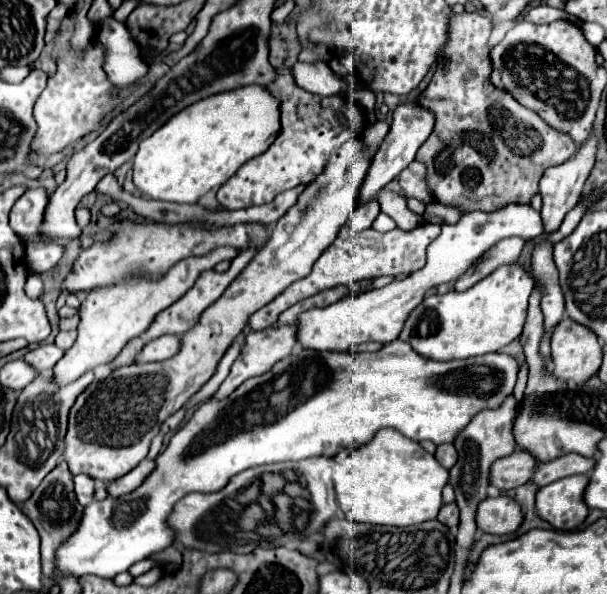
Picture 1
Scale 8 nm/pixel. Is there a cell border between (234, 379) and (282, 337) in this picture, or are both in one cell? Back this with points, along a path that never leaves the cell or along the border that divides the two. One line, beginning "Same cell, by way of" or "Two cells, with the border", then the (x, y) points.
Same cell, by way of (238, 379)

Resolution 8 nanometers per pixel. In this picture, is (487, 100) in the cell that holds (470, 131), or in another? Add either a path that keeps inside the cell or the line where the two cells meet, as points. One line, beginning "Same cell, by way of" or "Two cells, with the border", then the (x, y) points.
Same cell, by way of (477, 116)

